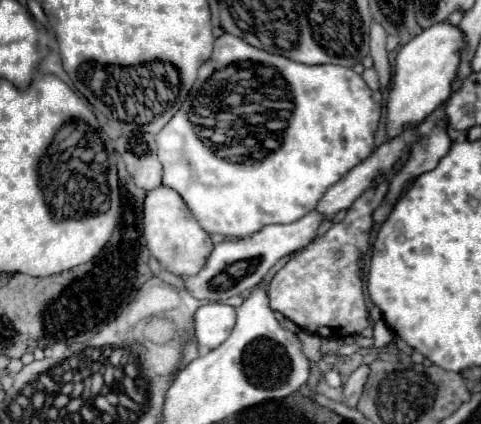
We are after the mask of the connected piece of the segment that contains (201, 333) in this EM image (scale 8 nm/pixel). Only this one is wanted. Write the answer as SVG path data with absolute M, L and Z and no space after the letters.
M205 304L195 314L195 338L201 348L217 348L235 326L235 308L229 304Z

